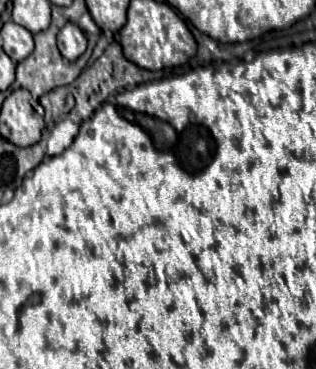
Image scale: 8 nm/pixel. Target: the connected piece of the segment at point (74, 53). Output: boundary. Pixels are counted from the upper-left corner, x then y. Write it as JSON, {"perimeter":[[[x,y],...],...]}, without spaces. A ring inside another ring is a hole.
{"perimeter":[[[67,23],[57,35],[57,45],[59,45],[59,51],[65,59],[75,61],[79,55],[85,53],[87,37],[83,35],[83,31],[75,23]]]}

